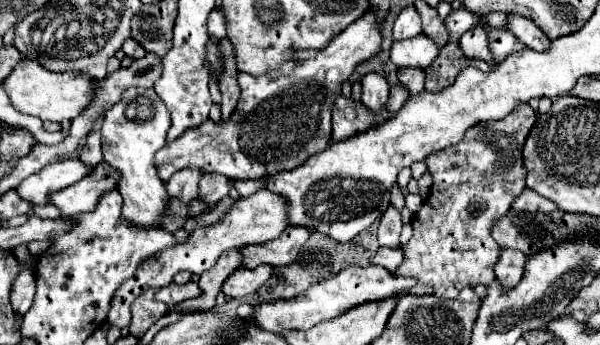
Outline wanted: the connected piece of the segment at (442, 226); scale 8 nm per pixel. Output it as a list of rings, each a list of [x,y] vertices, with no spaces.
[[[521,103],[513,113],[505,119],[477,123],[465,133],[465,139],[449,149],[441,149],[431,153],[425,161],[429,173],[433,175],[433,185],[427,201],[423,201],[423,209],[413,215],[413,239],[403,245],[405,259],[395,271],[401,277],[417,279],[417,287],[413,287],[413,295],[435,295],[441,299],[453,299],[463,287],[475,287],[477,283],[489,285],[495,279],[493,267],[499,259],[501,247],[491,237],[491,229],[495,221],[499,221],[511,207],[513,199],[525,189],[525,167],[521,159],[523,143],[535,123],[535,111],[531,105]]]

